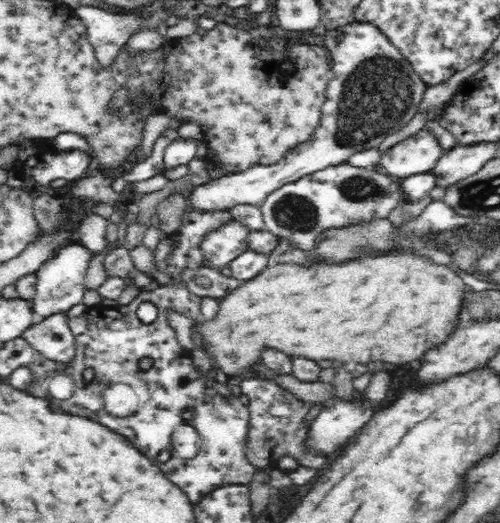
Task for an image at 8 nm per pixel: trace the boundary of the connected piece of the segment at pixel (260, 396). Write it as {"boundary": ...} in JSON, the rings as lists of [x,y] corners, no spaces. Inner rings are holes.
{"boundary":[[[257,377],[236,381],[235,387],[239,394],[248,396],[248,409],[251,414],[248,428],[248,445],[246,455],[250,463],[255,466],[277,467],[277,461],[281,456],[290,455],[299,466],[310,467],[321,471],[329,462],[327,458],[321,458],[317,453],[305,453],[301,442],[309,438],[309,426],[311,421],[306,420],[311,404],[296,399],[289,391],[281,388],[274,380],[260,379]],[[273,412],[279,412],[279,416],[272,416]],[[285,414],[287,416],[281,416]]]}

